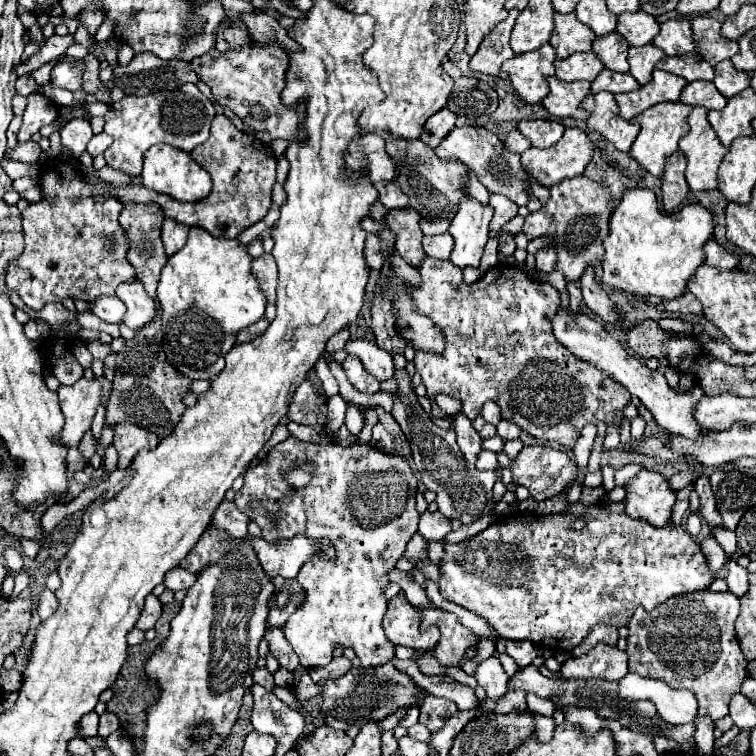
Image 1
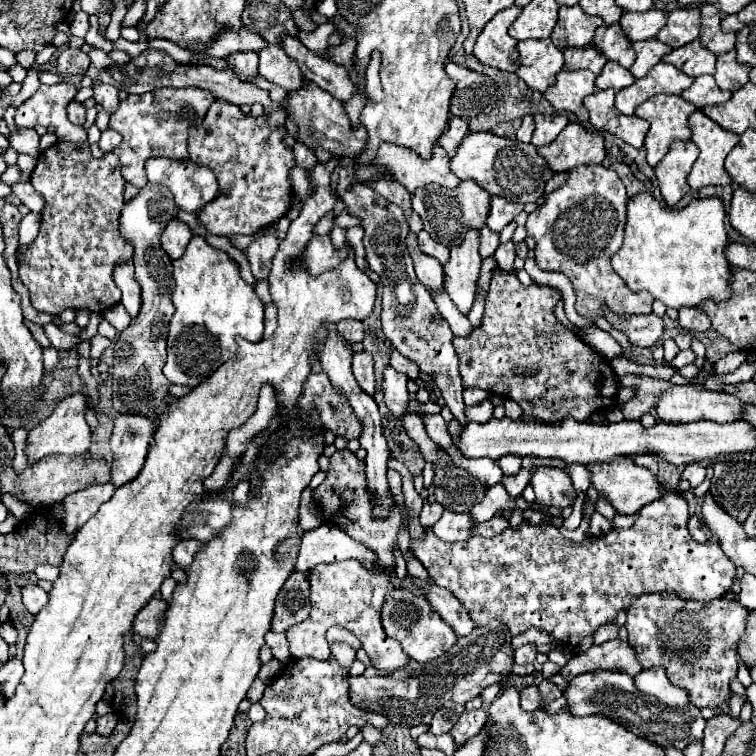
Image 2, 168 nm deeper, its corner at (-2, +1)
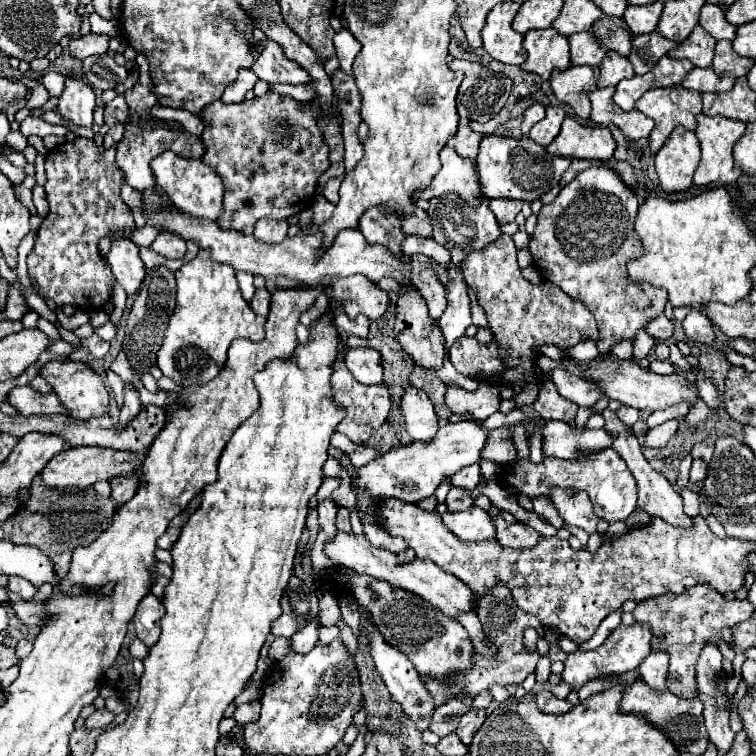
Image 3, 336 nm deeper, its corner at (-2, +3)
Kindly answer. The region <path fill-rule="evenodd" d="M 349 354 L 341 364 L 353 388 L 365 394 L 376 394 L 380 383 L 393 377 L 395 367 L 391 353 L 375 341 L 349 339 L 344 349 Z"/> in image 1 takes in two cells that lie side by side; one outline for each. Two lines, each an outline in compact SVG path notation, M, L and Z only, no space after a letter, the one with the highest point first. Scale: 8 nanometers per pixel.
M364 338L349 339L343 350L360 359L364 368L380 382L393 377L395 367L392 355L385 348L380 348L375 341Z
M354 355L346 356L341 364L353 388L365 394L376 394L380 391L380 381L364 368L362 361Z

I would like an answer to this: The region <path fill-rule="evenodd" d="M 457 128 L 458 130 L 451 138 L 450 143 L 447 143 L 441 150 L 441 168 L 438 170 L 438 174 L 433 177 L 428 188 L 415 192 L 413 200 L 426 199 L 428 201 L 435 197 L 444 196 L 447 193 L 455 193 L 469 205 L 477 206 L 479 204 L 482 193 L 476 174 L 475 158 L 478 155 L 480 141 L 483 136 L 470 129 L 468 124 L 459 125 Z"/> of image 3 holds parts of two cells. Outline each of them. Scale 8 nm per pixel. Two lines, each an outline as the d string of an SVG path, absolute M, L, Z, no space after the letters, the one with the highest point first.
M468 124L459 125L456 134L450 140L450 145L459 153L460 157L475 160L479 152L479 145L483 136L470 129Z
M450 143L442 148L441 168L428 185L428 188L415 192L413 200L429 199L455 193L469 205L479 204L482 196L478 176L476 174L475 160L460 157Z

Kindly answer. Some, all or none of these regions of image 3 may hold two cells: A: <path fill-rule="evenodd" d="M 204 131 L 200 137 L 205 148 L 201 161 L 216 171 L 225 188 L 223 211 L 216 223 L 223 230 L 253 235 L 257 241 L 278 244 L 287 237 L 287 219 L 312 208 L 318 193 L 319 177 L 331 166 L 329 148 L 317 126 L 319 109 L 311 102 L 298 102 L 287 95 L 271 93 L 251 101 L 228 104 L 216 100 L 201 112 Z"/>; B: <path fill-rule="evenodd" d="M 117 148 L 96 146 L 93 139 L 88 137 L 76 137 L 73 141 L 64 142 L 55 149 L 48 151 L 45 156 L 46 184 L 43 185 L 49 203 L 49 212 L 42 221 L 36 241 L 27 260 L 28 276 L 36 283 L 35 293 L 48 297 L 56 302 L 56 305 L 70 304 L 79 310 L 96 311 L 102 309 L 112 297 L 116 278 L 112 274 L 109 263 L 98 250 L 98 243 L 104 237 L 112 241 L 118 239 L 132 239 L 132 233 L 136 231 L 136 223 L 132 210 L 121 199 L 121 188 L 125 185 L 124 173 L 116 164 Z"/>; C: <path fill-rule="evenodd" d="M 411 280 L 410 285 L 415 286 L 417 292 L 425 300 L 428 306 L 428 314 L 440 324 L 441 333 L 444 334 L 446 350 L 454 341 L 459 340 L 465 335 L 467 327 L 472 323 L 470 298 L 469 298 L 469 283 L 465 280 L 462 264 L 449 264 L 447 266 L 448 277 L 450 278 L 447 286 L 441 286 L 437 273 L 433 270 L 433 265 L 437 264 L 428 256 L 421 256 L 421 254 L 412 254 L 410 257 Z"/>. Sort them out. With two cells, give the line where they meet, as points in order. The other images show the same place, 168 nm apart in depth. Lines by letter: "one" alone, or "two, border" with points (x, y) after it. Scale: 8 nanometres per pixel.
A: two, border (286, 220), (284, 218), (262, 217), (253, 227), (253, 234)
B: one
C: two, border (446, 287), (444, 289), (446, 306), (437, 320)

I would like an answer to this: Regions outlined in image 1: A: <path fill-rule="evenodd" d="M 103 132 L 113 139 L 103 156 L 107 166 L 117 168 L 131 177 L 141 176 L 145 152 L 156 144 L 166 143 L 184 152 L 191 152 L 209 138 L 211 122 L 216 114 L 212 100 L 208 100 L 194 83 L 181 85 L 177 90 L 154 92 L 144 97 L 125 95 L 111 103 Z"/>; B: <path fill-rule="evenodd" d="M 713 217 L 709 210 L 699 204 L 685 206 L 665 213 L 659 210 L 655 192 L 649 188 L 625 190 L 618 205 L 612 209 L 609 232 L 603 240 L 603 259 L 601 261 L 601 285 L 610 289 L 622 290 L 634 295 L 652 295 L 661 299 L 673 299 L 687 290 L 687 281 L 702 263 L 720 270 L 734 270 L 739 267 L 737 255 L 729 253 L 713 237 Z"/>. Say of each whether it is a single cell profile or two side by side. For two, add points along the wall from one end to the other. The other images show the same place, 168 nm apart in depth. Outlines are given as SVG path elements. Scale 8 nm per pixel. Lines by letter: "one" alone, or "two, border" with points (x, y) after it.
A: one
B: two, border (712, 237), (702, 247), (705, 262)

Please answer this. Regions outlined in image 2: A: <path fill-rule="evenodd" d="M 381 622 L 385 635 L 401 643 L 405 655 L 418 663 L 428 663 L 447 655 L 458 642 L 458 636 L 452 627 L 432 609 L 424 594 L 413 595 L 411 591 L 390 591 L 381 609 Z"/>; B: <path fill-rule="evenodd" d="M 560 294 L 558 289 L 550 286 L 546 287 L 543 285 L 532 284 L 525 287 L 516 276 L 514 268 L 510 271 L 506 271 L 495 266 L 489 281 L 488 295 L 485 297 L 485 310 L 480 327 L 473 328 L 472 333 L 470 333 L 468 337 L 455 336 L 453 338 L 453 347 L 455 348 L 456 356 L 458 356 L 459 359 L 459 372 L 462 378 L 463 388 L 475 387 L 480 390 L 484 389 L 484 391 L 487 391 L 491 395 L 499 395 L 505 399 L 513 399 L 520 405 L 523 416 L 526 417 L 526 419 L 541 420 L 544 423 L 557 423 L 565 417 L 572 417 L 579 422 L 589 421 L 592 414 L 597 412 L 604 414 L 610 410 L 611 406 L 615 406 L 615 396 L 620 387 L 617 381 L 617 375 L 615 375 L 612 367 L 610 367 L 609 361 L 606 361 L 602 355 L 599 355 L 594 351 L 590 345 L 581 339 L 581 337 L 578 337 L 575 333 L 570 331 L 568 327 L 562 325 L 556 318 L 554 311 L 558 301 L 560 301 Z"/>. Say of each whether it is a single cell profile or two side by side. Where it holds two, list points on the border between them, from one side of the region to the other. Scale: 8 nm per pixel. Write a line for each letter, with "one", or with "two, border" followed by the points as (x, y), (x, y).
A: one
B: one

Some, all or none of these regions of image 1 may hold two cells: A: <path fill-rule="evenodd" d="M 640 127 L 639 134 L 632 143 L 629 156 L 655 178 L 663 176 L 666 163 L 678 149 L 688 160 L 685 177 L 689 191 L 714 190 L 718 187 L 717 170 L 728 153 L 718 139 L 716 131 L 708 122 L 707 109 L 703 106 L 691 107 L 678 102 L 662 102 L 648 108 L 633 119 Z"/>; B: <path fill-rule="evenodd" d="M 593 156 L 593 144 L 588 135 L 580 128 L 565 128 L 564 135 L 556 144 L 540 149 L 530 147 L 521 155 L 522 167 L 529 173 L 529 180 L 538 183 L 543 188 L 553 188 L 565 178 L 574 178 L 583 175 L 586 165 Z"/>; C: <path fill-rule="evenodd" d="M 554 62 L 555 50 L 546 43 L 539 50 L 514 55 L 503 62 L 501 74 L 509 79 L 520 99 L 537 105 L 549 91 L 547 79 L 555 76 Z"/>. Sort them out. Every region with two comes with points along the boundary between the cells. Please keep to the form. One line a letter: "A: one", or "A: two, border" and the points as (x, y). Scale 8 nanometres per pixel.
A: two, border (693, 107), (686, 116), (690, 129), (678, 141), (679, 148)
B: one
C: one

